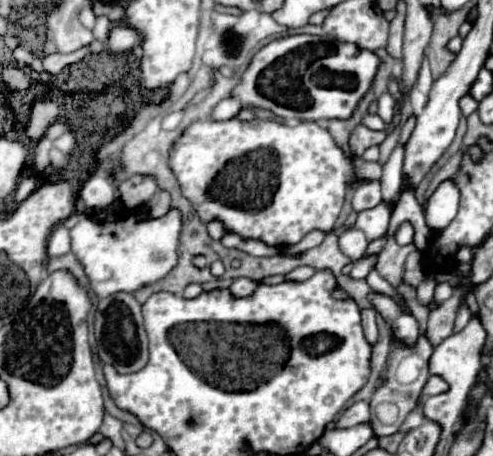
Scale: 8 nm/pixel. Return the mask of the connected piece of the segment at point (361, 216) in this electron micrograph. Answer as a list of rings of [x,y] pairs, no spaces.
[[[382,201],[380,205],[358,213],[358,219],[356,219],[354,227],[364,231],[368,241],[374,241],[374,239],[386,235],[388,223],[390,223],[390,205]]]

